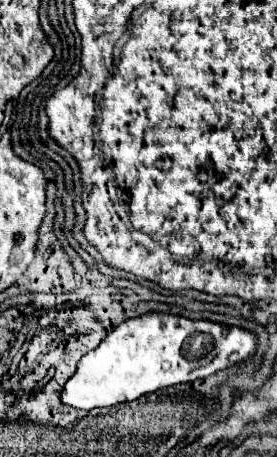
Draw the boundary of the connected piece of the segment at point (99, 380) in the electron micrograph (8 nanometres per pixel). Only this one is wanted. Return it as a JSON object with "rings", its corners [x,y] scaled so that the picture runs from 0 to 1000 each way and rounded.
{"rings":[[[534,683],[513,691],[462,696],[433,713],[419,713],[347,766],[318,770],[274,805],[274,818],[238,836],[224,858],[224,880],[267,893],[332,897],[368,888],[412,888],[433,880],[477,880],[520,862],[700,836],[715,827],[744,827],[758,818],[780,818],[794,810],[816,810],[830,801],[852,801],[924,770],[924,731],[903,722],[881,722],[866,713],[816,718],[809,709],[758,705],[758,700],[686,700],[635,687],[585,687],[585,683]]]}

